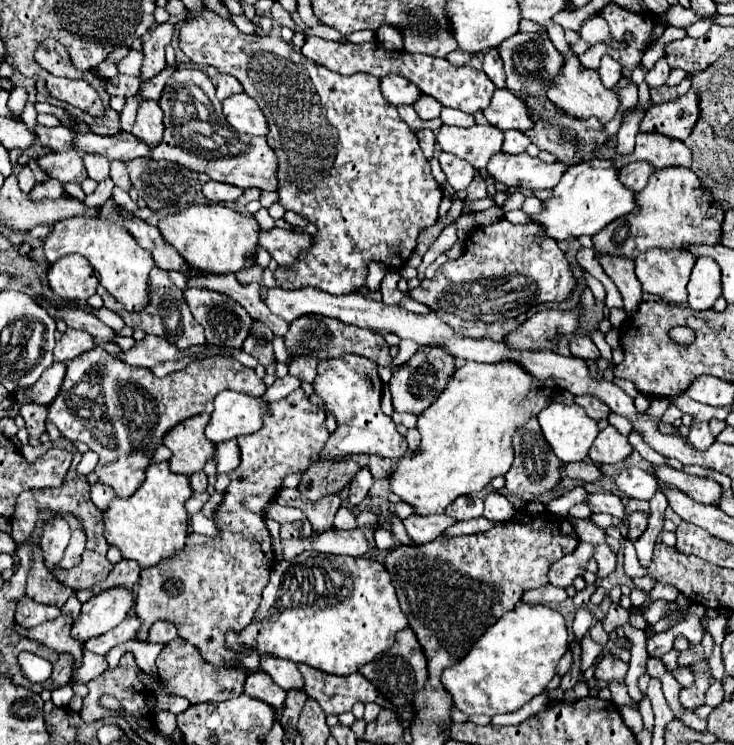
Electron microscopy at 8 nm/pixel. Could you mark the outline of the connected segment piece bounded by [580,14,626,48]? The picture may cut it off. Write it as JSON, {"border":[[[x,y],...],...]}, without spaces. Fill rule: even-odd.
{"border":[[[594,14],[592,18],[588,18],[582,28],[580,28],[580,36],[584,42],[588,44],[598,44],[598,42],[606,42],[610,44],[612,48],[624,48],[626,44],[618,44],[610,38],[610,30],[608,30],[608,24],[606,20],[600,16],[600,14]]]}

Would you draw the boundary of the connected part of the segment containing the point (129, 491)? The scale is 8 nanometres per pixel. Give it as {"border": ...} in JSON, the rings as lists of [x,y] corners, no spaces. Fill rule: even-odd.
{"border":[[[92,348],[76,356],[76,360],[68,360],[64,384],[56,400],[52,400],[52,404],[48,404],[46,408],[48,420],[62,432],[62,436],[88,444],[88,448],[100,456],[100,462],[94,470],[98,474],[98,482],[108,484],[116,492],[116,496],[130,498],[144,482],[146,468],[152,464],[152,450],[164,444],[166,432],[188,416],[198,416],[204,412],[210,414],[214,408],[214,396],[224,388],[246,388],[246,394],[250,396],[262,396],[266,392],[266,384],[254,374],[254,370],[242,366],[232,356],[210,356],[192,360],[184,370],[158,378],[152,374],[152,370],[122,364],[122,360],[114,358],[104,348]]]}

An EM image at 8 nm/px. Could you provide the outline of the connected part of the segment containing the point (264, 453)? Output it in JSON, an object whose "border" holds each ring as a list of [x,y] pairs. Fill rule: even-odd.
{"border":[[[300,388],[286,398],[272,402],[270,408],[272,408],[272,416],[264,422],[264,426],[258,432],[238,438],[242,462],[230,474],[232,482],[226,488],[224,500],[218,508],[216,520],[214,520],[218,524],[218,528],[222,530],[222,534],[218,538],[190,534],[184,552],[178,552],[174,558],[164,560],[158,566],[142,570],[138,590],[136,590],[136,606],[134,606],[138,618],[142,618],[142,622],[144,622],[144,626],[140,628],[140,634],[138,634],[140,640],[148,640],[148,628],[154,622],[168,620],[168,622],[176,624],[180,637],[190,644],[194,644],[202,652],[202,656],[204,656],[204,660],[208,660],[208,664],[222,666],[228,662],[238,662],[248,670],[258,670],[260,656],[240,656],[238,652],[228,652],[228,648],[224,648],[224,636],[230,630],[242,632],[250,624],[254,612],[260,606],[262,590],[268,584],[268,576],[274,566],[274,552],[272,552],[272,538],[264,524],[264,510],[266,510],[270,498],[274,498],[276,492],[282,488],[282,478],[292,472],[302,472],[304,468],[308,468],[310,458],[314,454],[320,454],[326,440],[330,438],[330,432],[326,428],[326,414],[318,406],[314,406]]]}

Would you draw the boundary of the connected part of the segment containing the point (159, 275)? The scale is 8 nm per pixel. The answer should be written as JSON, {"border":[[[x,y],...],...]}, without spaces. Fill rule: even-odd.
{"border":[[[154,264],[152,272],[150,272],[150,278],[148,278],[148,290],[150,290],[150,302],[144,310],[140,312],[128,312],[124,308],[120,308],[120,302],[116,298],[112,298],[108,294],[106,288],[98,288],[98,294],[102,296],[104,300],[104,306],[114,310],[116,314],[120,314],[126,322],[126,326],[132,326],[132,328],[140,328],[144,330],[146,334],[154,334],[154,336],[162,336],[166,338],[168,342],[174,342],[178,348],[188,348],[188,346],[194,346],[194,344],[204,344],[204,328],[192,318],[190,314],[190,308],[188,308],[188,302],[184,300],[184,292],[180,288],[174,286],[172,278],[168,276],[168,270],[162,270]]]}

